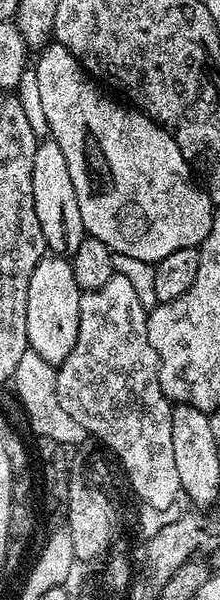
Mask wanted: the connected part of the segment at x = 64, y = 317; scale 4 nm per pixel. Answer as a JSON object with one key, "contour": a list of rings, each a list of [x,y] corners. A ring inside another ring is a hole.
{"contour":[[[46,256],[37,265],[35,272],[31,272],[31,284],[27,288],[27,340],[30,350],[54,367],[67,360],[67,356],[71,356],[71,348],[75,348],[75,340],[79,336],[79,300],[82,293],[79,284],[75,284],[73,263],[68,257]]]}

